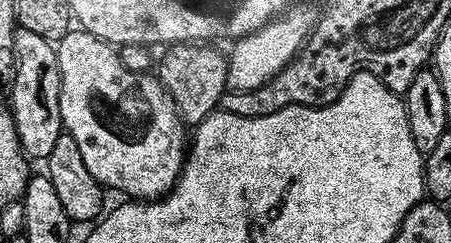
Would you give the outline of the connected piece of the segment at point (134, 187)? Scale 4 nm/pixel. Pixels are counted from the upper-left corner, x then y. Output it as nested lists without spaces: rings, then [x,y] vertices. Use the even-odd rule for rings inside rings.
[[[81,27],[71,28],[69,33],[66,33],[57,41],[56,48],[58,51],[58,62],[60,63],[60,79],[62,80],[62,86],[60,87],[62,128],[65,132],[72,135],[72,139],[76,139],[76,143],[80,147],[80,156],[84,158],[84,167],[88,167],[88,171],[97,179],[99,185],[107,190],[119,189],[120,192],[127,193],[125,195],[127,198],[157,199],[166,196],[174,188],[175,183],[178,182],[178,176],[182,173],[182,167],[188,160],[188,126],[178,113],[178,105],[170,97],[169,91],[162,86],[162,82],[158,80],[157,76],[150,73],[128,71],[128,67],[122,65],[121,52],[115,46],[96,35],[86,32]]]

